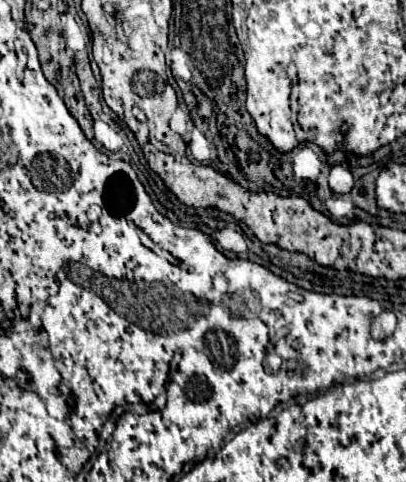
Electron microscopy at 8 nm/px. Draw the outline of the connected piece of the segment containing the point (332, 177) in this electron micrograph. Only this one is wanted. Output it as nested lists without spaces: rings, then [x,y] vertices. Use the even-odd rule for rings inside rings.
[[[333,165],[328,177],[329,187],[332,193],[349,193],[353,189],[353,173],[347,165]],[[337,187],[337,189],[335,189]]]

